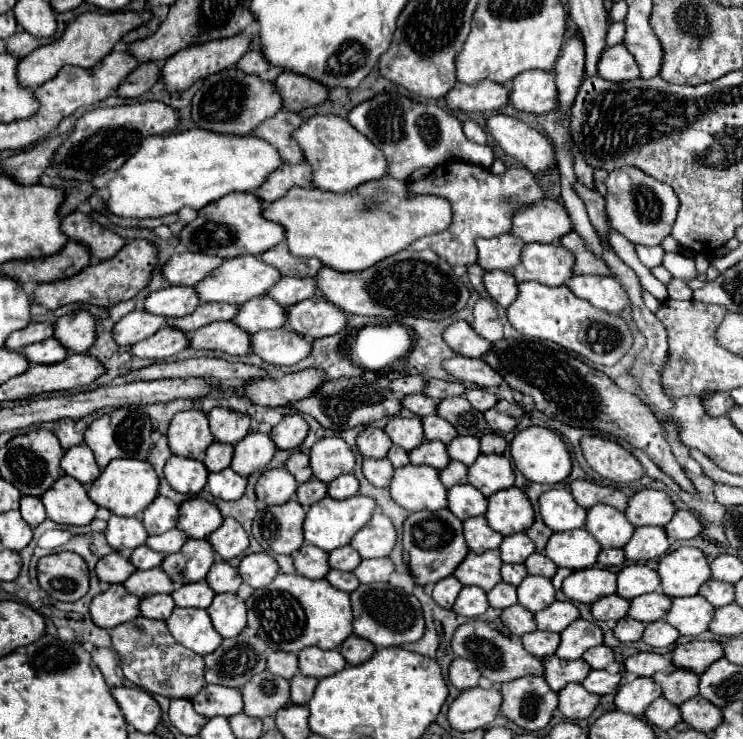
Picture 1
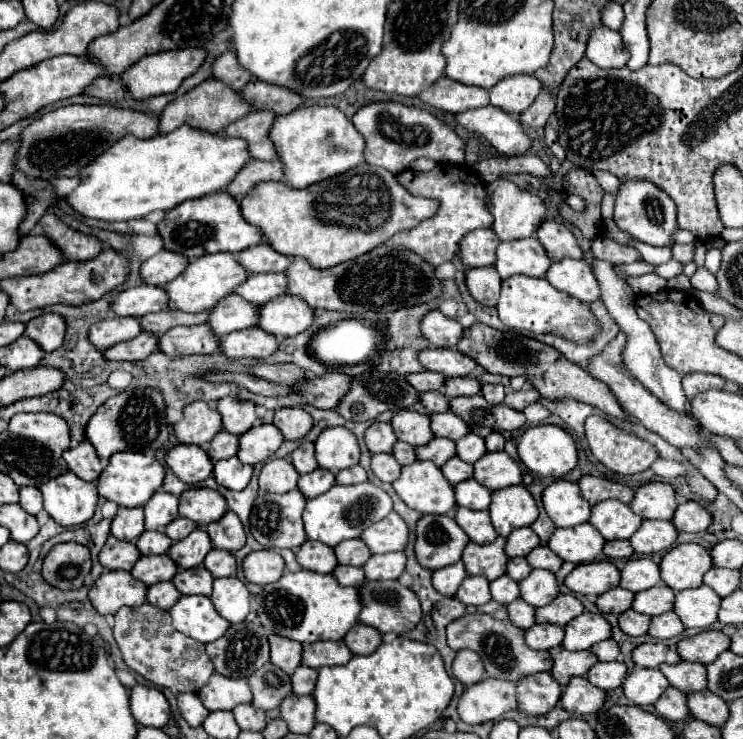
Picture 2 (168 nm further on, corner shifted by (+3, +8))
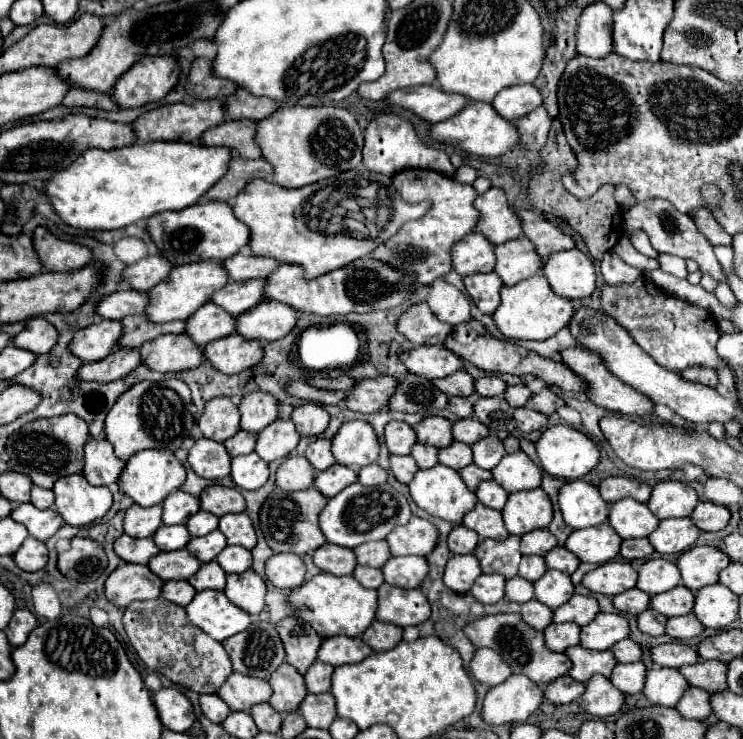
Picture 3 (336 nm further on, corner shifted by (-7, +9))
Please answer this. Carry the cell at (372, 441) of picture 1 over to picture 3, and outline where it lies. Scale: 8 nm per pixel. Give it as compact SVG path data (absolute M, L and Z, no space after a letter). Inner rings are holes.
M392 421L386 425L386 445L392 455L410 455L412 445L416 443L416 433L408 423L402 421ZM406 449L406 451L398 451Z

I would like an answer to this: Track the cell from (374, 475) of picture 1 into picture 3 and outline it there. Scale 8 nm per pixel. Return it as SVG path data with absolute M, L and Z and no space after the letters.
M390 455L390 469L400 483L410 483L418 471L418 465L410 455Z

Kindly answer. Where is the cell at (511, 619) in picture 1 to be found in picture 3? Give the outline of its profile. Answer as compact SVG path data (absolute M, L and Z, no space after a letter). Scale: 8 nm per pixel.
M532 599L532 601L522 605L522 619L528 625L532 625L532 627L542 631L542 629L546 629L552 623L552 609L546 607L544 603Z

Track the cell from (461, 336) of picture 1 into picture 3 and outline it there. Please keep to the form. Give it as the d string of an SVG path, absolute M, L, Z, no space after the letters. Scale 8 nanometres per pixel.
M416 303L400 315L396 331L412 345L442 345L452 327L440 321L426 303Z

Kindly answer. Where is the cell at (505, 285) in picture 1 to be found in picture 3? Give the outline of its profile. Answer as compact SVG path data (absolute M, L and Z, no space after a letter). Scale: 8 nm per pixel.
M492 271L492 273L476 273L476 275L468 275L464 277L464 285L466 285L466 293L472 297L474 305L482 311L482 313L492 313L492 309L496 309L496 303L500 303L500 277Z

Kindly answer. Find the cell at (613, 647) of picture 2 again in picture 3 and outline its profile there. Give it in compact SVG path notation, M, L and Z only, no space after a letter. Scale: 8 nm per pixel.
M622 639L620 643L616 643L616 647L612 647L612 653L616 655L618 663L634 663L642 657L640 645L632 639Z

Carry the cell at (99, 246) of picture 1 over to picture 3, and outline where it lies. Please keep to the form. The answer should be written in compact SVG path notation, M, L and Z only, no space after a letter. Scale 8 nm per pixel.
M44 227L34 229L32 241L38 253L38 259L46 271L62 273L62 271L76 271L88 265L88 251L84 251L84 247L68 241L60 241Z

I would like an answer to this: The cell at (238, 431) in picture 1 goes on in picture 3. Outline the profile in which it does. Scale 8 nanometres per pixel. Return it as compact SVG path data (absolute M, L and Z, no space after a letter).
M250 393L240 403L242 421L240 427L244 431L248 429L264 429L278 417L278 399L270 393Z

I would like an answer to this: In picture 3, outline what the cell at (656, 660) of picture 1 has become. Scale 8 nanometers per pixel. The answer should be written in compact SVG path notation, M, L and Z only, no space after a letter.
M668 643L652 649L652 661L660 667L679 669L682 665L694 665L698 653L684 643Z

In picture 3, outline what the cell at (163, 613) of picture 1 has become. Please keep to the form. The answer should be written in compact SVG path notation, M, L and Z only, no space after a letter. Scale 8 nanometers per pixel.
M166 581L162 587L162 597L182 607L186 607L194 595L196 589L188 581Z

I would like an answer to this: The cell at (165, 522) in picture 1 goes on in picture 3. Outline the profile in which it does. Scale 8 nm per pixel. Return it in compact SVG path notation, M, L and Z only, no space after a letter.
M174 491L172 495L168 495L168 499L164 499L162 505L164 505L162 521L166 525L186 523L194 513L200 511L200 499L184 491Z

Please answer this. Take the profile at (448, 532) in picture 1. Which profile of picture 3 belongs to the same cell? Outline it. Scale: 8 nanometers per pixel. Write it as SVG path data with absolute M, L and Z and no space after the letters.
M456 525L448 535L448 547L452 553L458 553L458 555L472 553L476 549L478 541L480 541L480 537L464 525Z

